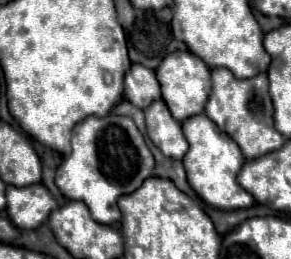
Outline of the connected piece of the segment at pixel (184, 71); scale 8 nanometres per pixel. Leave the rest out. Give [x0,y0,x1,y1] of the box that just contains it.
[156,50,212,122]

